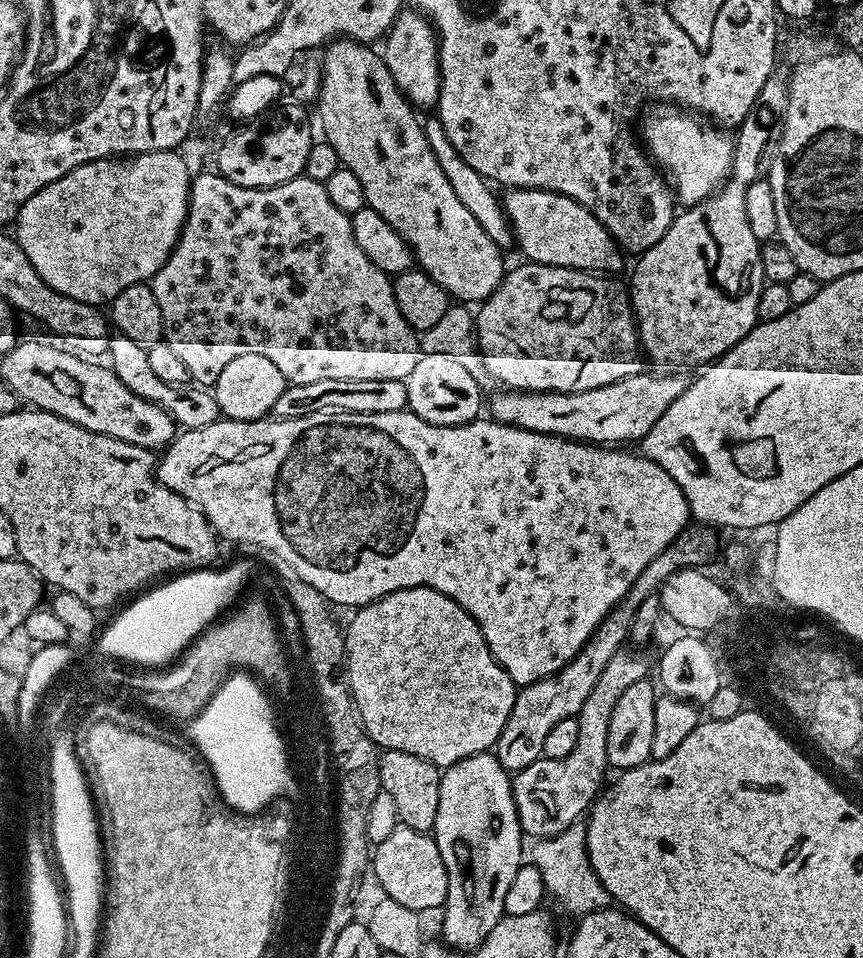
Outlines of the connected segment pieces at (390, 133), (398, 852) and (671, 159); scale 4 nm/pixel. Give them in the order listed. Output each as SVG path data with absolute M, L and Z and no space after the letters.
M337 38L323 49L318 93L323 139L338 150L341 165L358 174L365 205L382 214L382 218L386 218L386 222L398 230L411 246L415 263L426 270L434 282L445 288L449 297L483 302L504 278L506 265L500 257L503 256L502 249L490 242L486 230L478 226L478 218L474 218L474 214L462 206L458 194L454 194L454 186L446 182L442 166L438 166L438 158L434 158L434 150L430 150L430 142L426 142L423 123L419 119L416 121L417 113L394 82L383 55L372 48L375 47L364 42Z
M399 823L384 842L375 845L370 856L370 870L382 882L387 899L399 902L410 910L427 914L431 908L439 909L448 893L448 875L438 854L435 839L427 832L419 832Z
M660 106L657 112L652 112L644 120L644 136L642 132L642 140L646 145L647 151L650 153L651 159L658 165L659 171L670 181L671 187L674 189L674 196L677 201L681 200L681 205L691 206L693 204L700 204L707 196L713 196L715 192L720 189L728 181L729 176L732 175L732 150L734 147L734 140L731 135L728 136L723 127L717 126L715 123L709 122L707 119L701 118L699 115L693 114L691 111L685 110L679 106Z

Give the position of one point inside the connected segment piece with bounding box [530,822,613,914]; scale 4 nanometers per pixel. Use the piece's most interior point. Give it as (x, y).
(569, 881)

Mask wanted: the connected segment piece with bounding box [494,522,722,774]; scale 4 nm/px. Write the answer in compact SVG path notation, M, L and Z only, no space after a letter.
M689 523L678 534L678 538L674 538L674 542L670 542L670 546L666 546L666 550L662 550L662 554L658 554L658 558L654 558L654 562L650 562L650 566L646 566L642 574L638 574L634 586L630 586L624 600L613 608L611 614L600 623L598 630L586 642L586 646L582 646L580 653L561 672L555 672L533 684L525 684L517 691L510 718L506 718L506 726L502 726L502 734L494 745L494 755L508 773L521 772L526 766L541 759L544 755L542 745L550 735L550 729L556 723L562 722L562 718L579 716L582 702L586 702L590 690L594 690L594 682L602 678L606 662L610 662L610 658L614 658L614 654L625 647L632 630L632 619L636 617L642 602L655 595L673 572L680 572L684 568L703 569L708 566L704 564L710 563L715 556L717 559L722 543L720 544L715 531L717 532L715 527L707 524Z

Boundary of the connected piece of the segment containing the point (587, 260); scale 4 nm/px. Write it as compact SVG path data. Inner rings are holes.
M518 188L507 193L502 203L512 224L515 247L524 251L523 259L534 264L549 264L559 268L583 268L597 274L616 274L620 268L621 249L612 235L598 222L596 215L586 210L578 201L561 192L542 192L538 188Z

